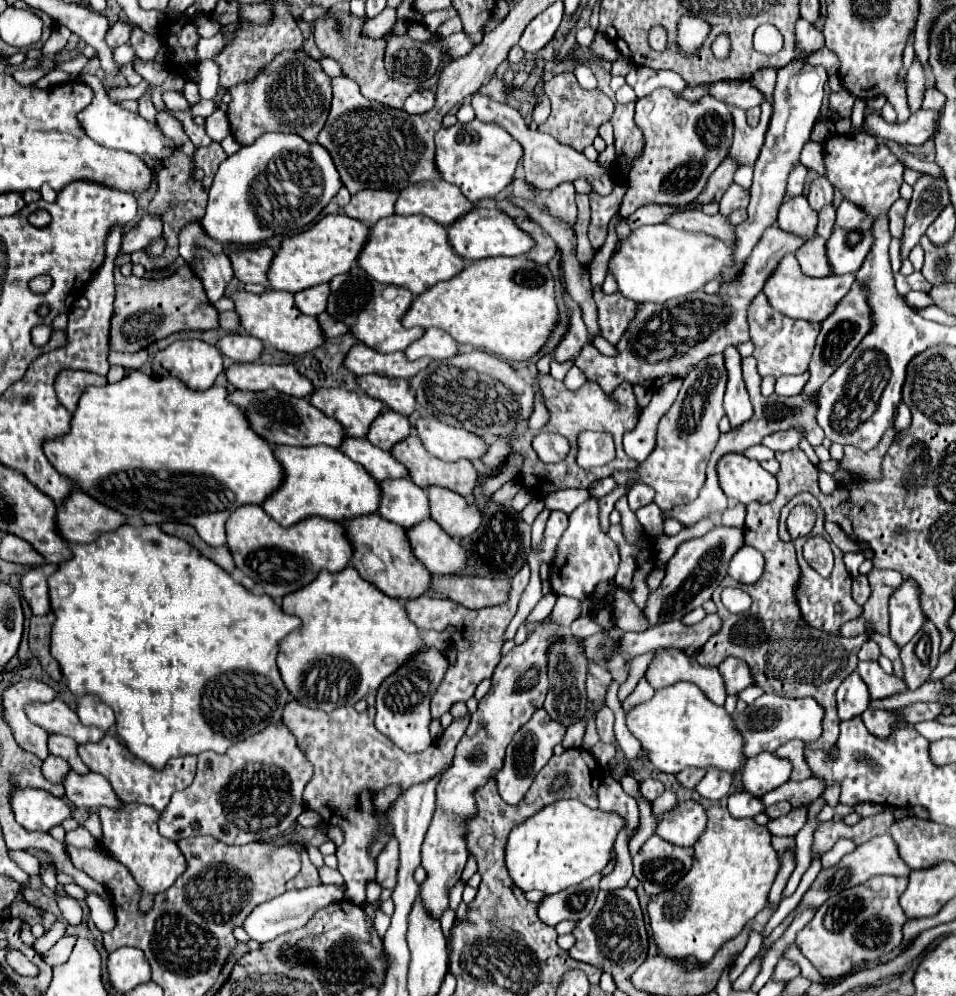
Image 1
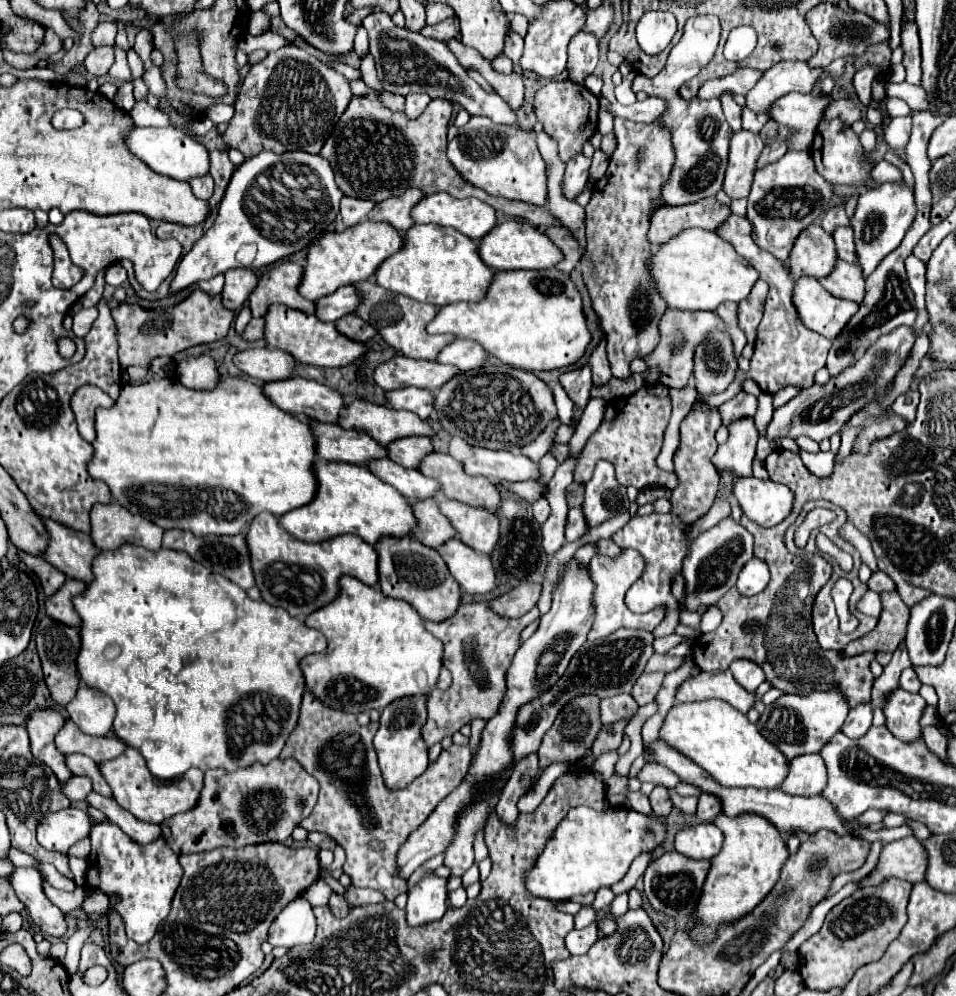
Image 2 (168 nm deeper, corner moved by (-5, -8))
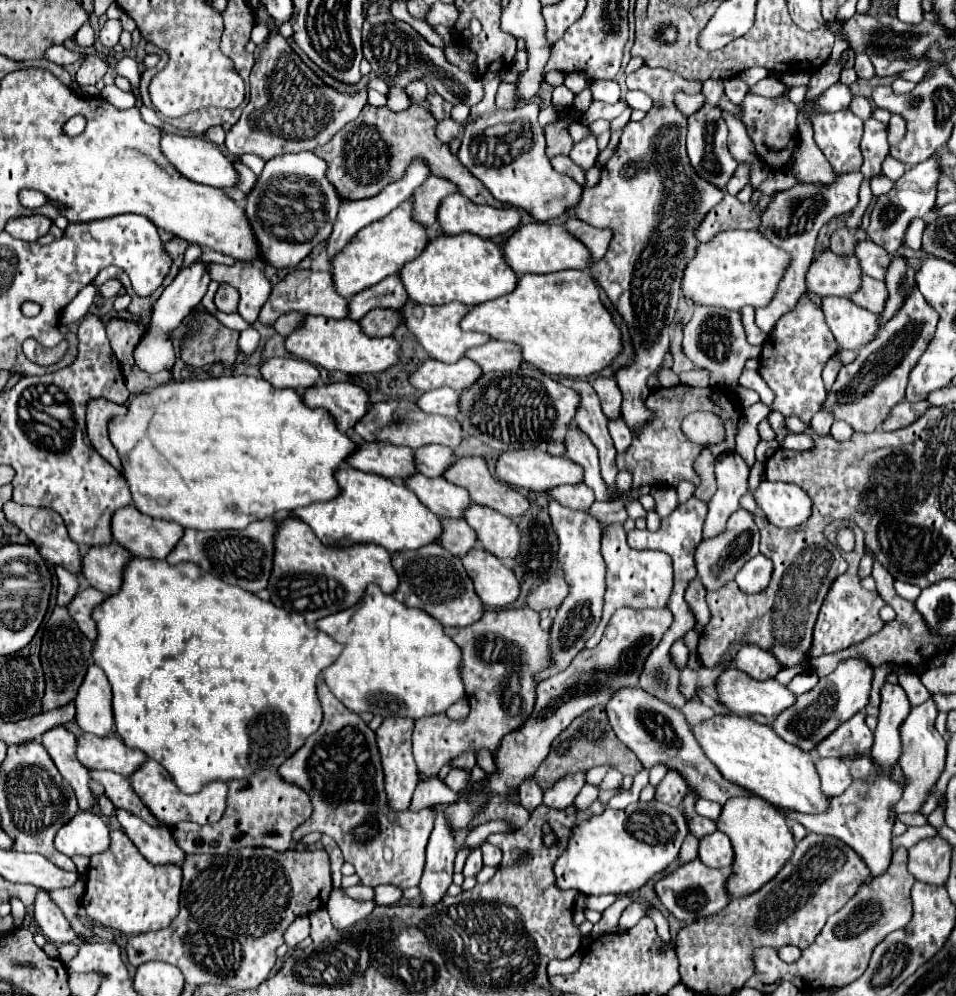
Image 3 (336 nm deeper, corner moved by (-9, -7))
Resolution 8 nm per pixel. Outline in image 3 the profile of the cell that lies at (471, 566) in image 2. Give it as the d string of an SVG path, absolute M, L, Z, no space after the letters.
M476 547L466 557L462 557L462 563L486 607L502 609L518 599L520 581L516 579L514 571L508 569L498 557Z

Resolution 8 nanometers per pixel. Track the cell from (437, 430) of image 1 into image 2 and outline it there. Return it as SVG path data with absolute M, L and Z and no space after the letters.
M474 448L474 454L462 462L466 474L486 476L490 480L536 480L538 464L522 454L494 452L488 448Z

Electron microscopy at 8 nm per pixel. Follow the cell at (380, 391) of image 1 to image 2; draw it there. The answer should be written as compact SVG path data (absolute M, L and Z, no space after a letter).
M406 386L406 388L386 392L386 402L392 408L402 408L402 410L414 412L422 420L426 420L434 410L434 406L432 406L434 394L430 390L422 390L422 388L414 388L414 386Z

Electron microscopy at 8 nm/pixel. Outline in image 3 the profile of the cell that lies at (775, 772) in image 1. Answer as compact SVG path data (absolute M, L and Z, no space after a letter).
M818 759L816 761L820 779L822 779L822 791L826 791L826 795L842 795L846 791L846 787L852 785L852 775L848 765L842 759Z

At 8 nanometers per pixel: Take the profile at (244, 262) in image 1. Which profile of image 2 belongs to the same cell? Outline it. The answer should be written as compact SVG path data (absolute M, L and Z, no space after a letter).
M290 260L276 264L258 276L258 288L250 294L252 316L264 316L270 304L286 304L290 308L314 314L314 302L302 298L296 288L302 278L302 266Z

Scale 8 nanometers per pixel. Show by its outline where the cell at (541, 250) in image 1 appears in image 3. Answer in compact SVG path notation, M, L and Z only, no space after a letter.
M570 217L568 223L566 223L568 231L580 239L592 253L592 259L594 261L600 261L610 245L610 239L612 239L612 231L610 229L596 229L596 227L590 227L588 223L582 223L578 217Z

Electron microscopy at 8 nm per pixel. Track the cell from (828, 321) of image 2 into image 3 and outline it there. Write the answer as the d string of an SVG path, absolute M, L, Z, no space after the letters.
M826 297L822 301L822 311L840 349L858 351L876 339L880 331L878 315L854 305L846 297Z

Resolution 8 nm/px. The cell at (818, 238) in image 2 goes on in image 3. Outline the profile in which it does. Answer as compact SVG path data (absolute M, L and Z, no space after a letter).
M824 251L812 261L806 273L808 291L818 295L848 297L862 285L862 269L856 257L838 257Z

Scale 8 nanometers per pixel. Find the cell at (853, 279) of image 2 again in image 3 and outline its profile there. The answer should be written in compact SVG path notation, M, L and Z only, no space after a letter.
M864 275L860 291L850 295L850 299L856 305L880 315L886 307L886 285L884 285L884 281L876 281L876 279L870 279Z

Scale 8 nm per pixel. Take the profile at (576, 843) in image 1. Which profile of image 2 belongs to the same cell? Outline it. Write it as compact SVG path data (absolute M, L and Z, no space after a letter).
M576 806L576 808L570 808L566 818L552 832L544 850L534 860L534 866L528 868L528 872L524 872L524 884L538 898L570 900L572 896L588 894L592 890L620 882L624 874L628 872L632 860L642 852L650 852L658 848L664 842L664 838L666 838L666 828L658 822L656 816L648 818L628 808L604 808L602 812L596 812L586 806Z

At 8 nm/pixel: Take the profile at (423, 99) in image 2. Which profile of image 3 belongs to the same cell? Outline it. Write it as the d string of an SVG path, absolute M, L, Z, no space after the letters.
M418 81L408 83L406 93L408 93L408 97L414 99L414 101L424 101L424 99L426 99L426 93L428 93L428 91L426 91L426 83L418 83Z

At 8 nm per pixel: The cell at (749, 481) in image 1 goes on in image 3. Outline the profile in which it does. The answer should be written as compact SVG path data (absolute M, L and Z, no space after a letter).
M764 481L754 491L758 507L766 513L766 519L784 529L798 527L810 517L812 503L806 491L792 483L772 483Z

